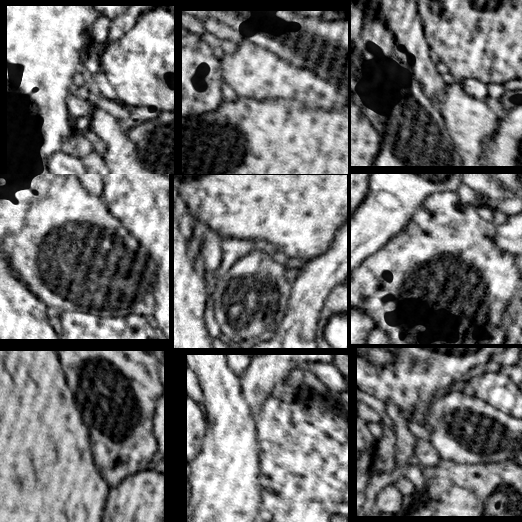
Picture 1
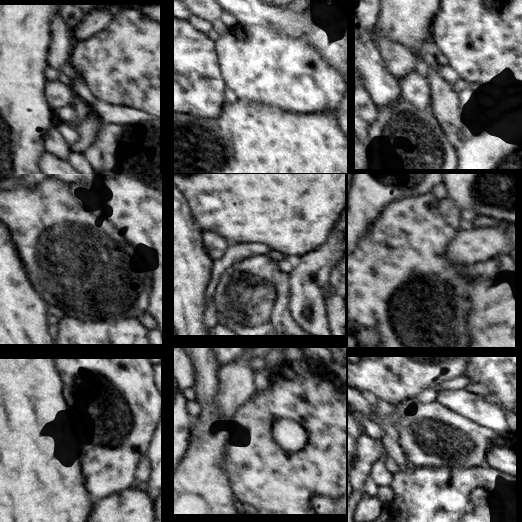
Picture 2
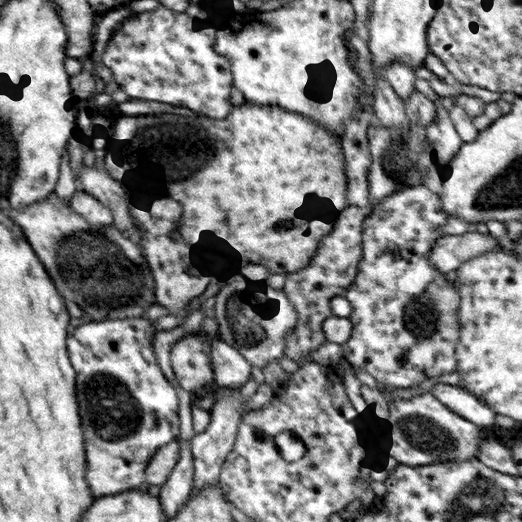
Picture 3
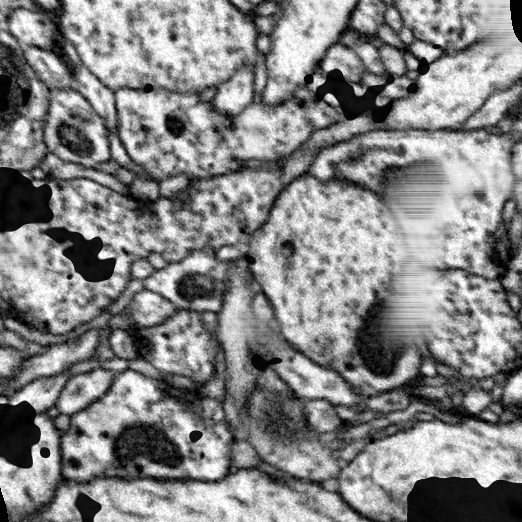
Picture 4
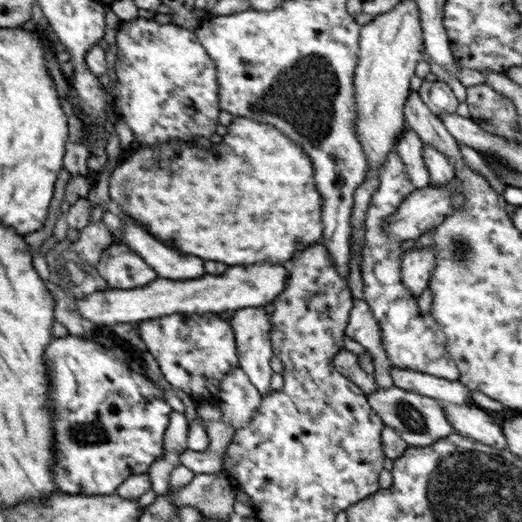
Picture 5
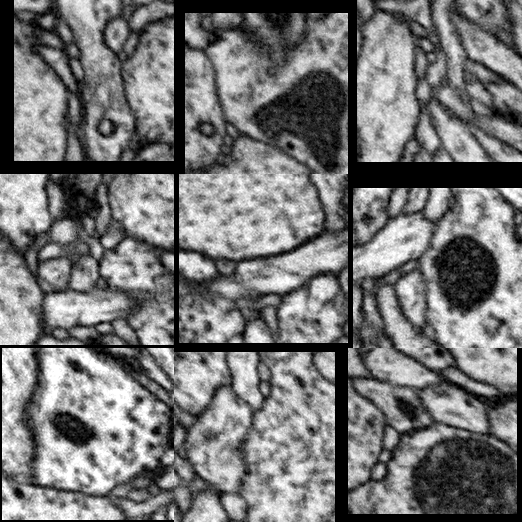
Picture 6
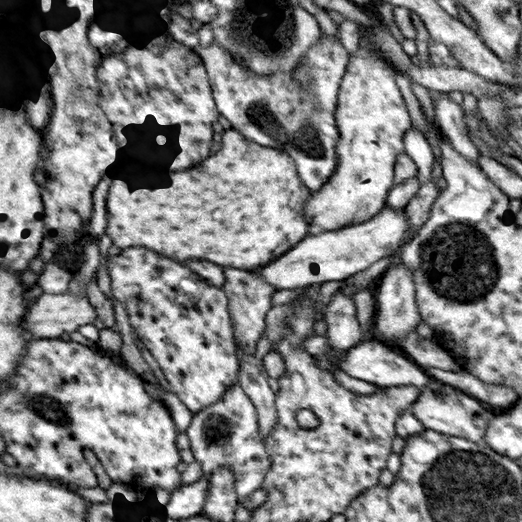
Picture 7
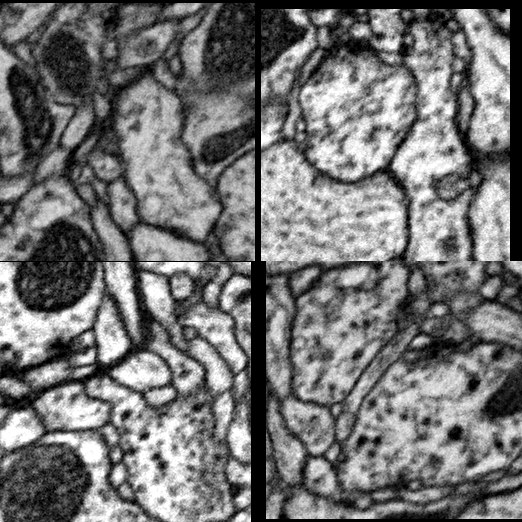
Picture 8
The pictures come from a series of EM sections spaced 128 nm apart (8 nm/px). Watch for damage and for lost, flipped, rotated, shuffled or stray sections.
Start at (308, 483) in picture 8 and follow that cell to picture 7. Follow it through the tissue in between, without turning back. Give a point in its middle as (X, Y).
(189, 500)

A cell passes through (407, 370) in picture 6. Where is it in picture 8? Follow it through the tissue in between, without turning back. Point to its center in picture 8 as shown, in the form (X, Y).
(140, 371)

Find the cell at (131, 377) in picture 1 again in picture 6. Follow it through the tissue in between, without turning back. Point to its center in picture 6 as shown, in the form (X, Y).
(95, 428)

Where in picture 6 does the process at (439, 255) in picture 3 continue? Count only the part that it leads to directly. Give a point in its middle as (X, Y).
(411, 290)

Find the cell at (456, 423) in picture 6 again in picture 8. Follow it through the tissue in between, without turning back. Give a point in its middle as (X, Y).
(66, 408)

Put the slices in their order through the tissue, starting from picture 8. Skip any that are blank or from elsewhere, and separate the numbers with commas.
8, 7, 6, 5, 4, 3, 2, 1

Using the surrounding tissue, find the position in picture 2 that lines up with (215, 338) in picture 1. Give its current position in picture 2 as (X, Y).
(218, 322)

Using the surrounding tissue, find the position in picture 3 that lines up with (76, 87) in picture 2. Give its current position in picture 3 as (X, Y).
(98, 82)

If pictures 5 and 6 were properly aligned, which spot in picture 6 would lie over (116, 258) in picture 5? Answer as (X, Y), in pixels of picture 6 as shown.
(115, 254)

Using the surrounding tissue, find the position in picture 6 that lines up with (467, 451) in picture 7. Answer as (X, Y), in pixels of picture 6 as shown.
(459, 437)

